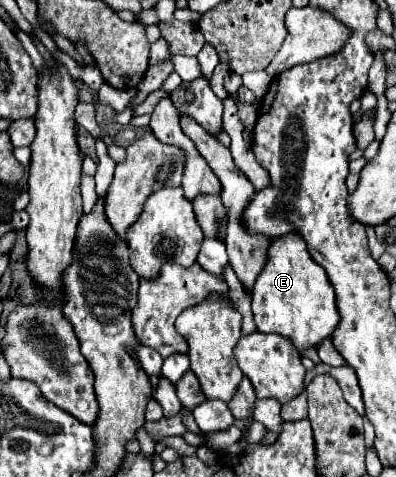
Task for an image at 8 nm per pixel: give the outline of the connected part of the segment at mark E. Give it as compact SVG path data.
M288 232L284 238L272 238L268 260L252 288L252 312L260 332L282 334L290 338L298 350L316 346L336 328L340 318L334 306L332 284L324 270L312 262L300 234Z

